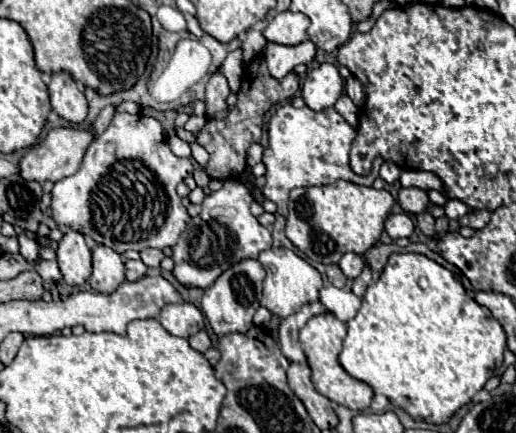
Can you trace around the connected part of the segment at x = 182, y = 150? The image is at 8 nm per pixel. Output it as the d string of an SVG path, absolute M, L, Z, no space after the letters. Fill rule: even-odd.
M177 135L169 138L168 144L178 157L190 157L191 149L187 142L181 140Z

